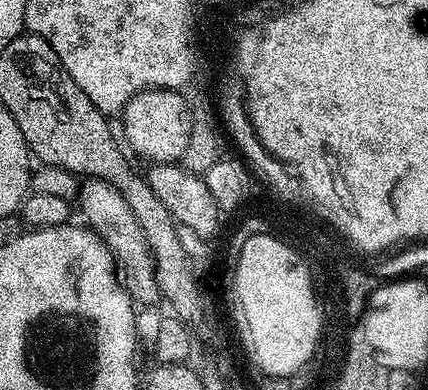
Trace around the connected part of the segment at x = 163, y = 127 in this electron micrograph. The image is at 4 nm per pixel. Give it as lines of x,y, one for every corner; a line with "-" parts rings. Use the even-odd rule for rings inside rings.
145,88
129,100
120,113
122,132
130,148
151,165
181,161
192,131
190,105
181,91
173,88

